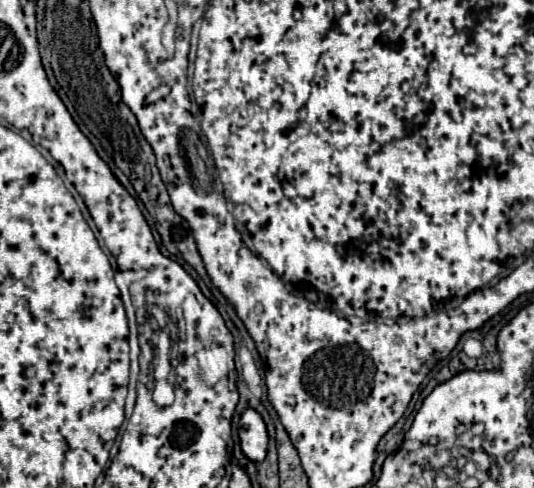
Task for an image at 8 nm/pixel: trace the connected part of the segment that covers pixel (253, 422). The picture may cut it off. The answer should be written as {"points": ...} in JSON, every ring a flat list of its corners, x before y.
{"points":[[247,408,241,416,239,438,241,438,241,450,251,462,263,462,265,460,267,442,269,442,267,428,265,428,263,418,251,408]]}

